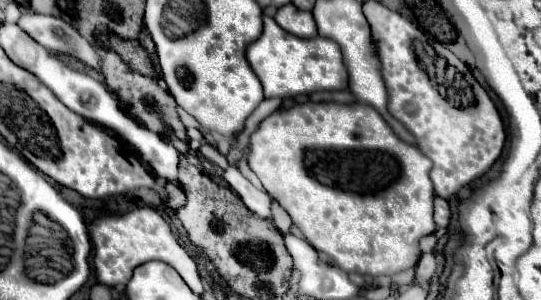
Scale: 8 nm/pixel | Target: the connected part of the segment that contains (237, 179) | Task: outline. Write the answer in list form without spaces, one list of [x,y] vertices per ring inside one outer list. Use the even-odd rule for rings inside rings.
[[[229,167],[223,173],[225,181],[231,185],[231,189],[243,199],[243,203],[257,213],[259,217],[271,217],[271,199],[267,193],[261,193],[259,189],[255,189],[241,173],[237,167]]]

